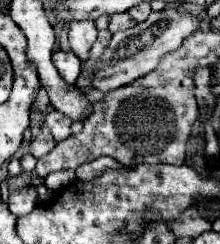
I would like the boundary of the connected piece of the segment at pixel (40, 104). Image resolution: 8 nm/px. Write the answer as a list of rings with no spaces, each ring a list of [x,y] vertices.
[[[41,87],[39,93],[35,95],[35,101],[33,101],[33,109],[31,109],[31,111],[35,111],[35,113],[45,113],[49,105],[51,105],[51,101],[49,101],[49,97],[47,97],[47,91]]]

